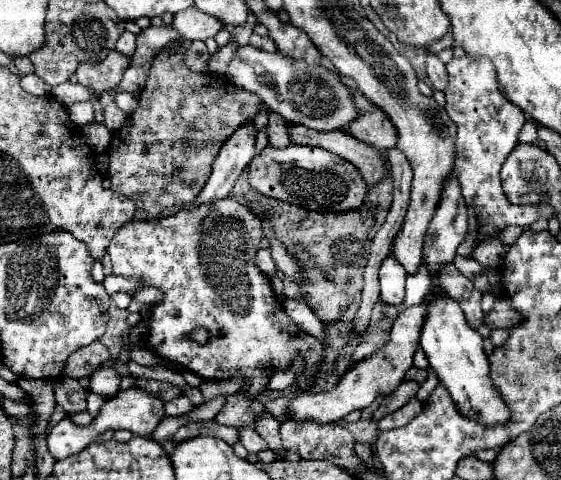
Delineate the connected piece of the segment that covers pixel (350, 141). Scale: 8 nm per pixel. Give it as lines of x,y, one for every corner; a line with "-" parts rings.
290,125
288,131
290,131
292,141
298,145
320,147
320,149
336,153
336,155
348,159
350,163
354,163
360,169
360,173
368,185
376,185
378,181
382,181
390,175
382,153
378,149
358,141
356,137
352,137
346,131
322,133
316,129
308,129
304,125

